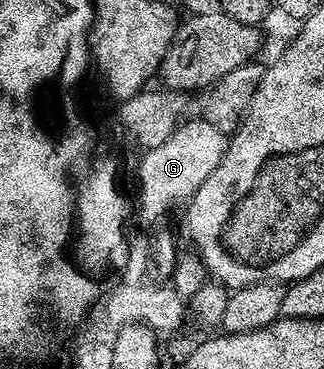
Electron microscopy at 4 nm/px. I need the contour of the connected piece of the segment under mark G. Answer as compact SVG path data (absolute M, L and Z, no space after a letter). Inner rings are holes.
M204 117L182 122L163 141L163 145L148 148L137 167L137 219L147 225L160 224L161 218L176 203L184 204L215 173L219 161L223 161L229 139L226 132L215 129Z

